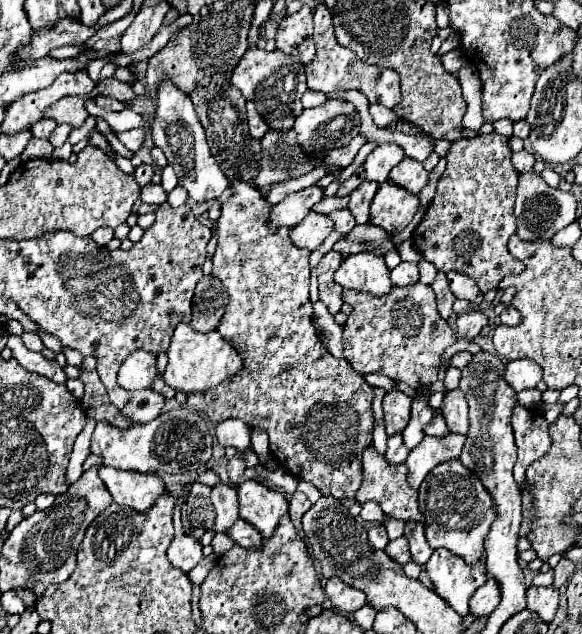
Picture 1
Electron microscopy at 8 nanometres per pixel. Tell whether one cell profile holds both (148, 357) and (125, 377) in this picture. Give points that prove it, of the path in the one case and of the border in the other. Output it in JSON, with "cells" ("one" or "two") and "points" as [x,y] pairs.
{"cells":"one","points":[[138,368]]}

